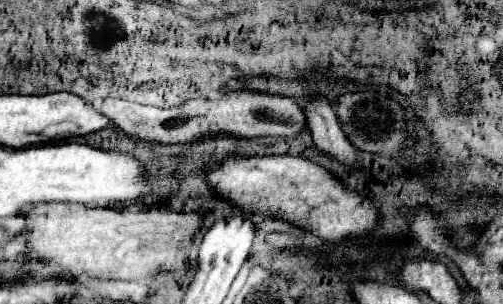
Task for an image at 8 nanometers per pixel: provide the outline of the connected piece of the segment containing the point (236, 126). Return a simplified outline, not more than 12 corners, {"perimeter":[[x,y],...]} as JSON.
{"perimeter":[[230,91],[160,109],[124,99],[98,107],[138,139],[162,143],[226,131],[294,137],[292,97]]}

